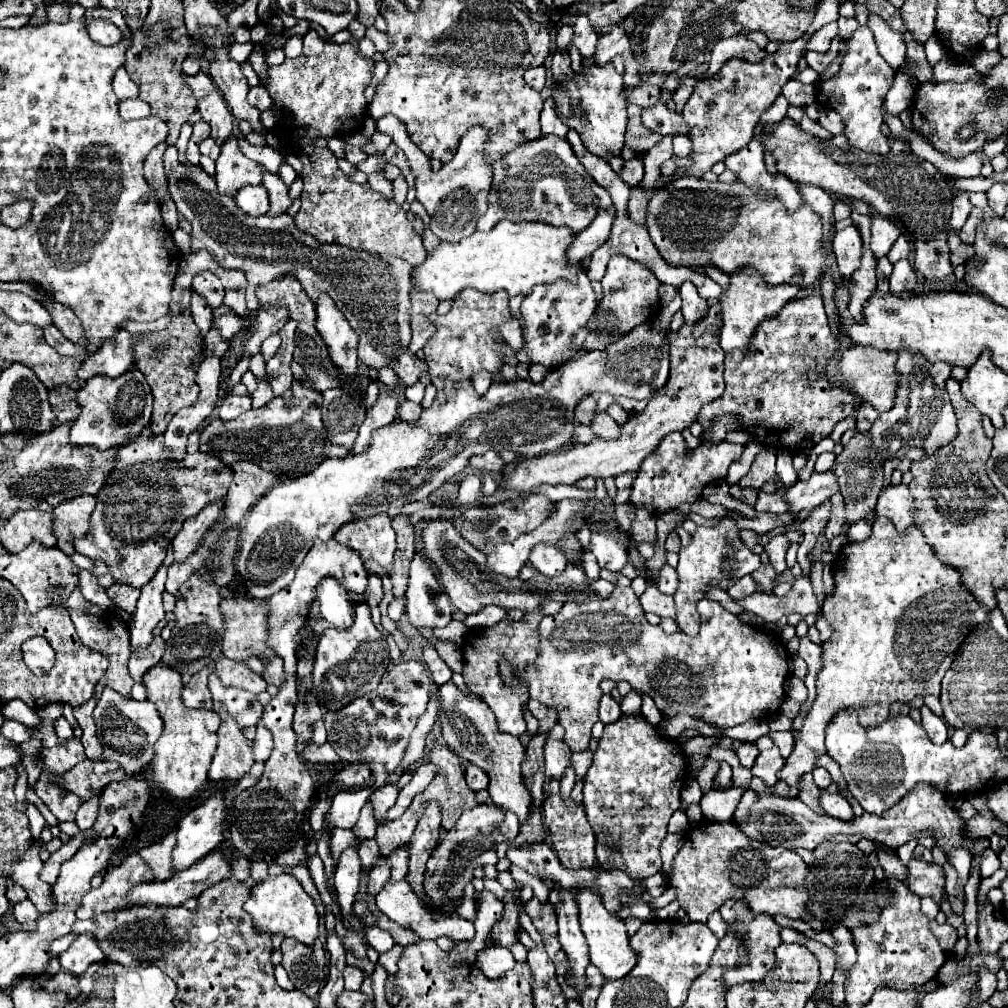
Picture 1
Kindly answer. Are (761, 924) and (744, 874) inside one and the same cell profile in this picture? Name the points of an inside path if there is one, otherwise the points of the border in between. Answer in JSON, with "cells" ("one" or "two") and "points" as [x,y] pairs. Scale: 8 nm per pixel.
{"cells":"two","points":[[719,911],[719,908],[726,901],[743,901],[753,914],[772,915]]}

